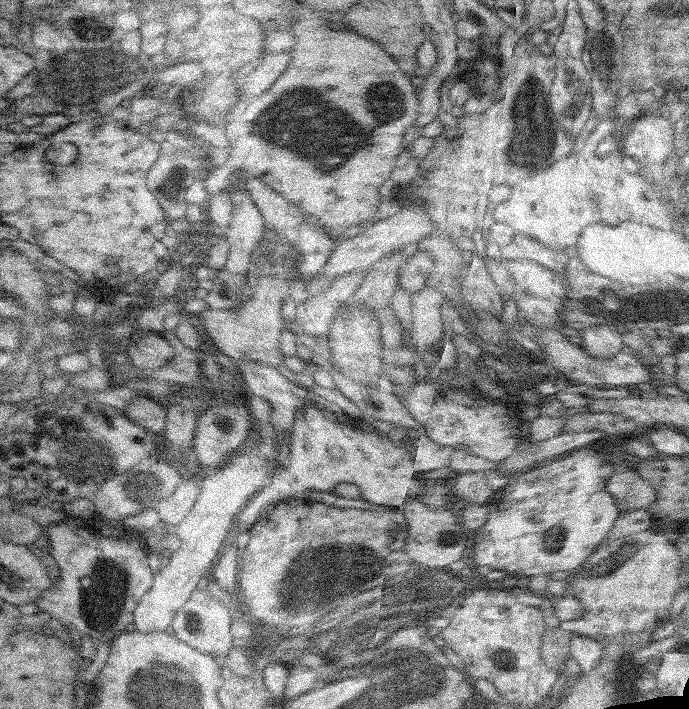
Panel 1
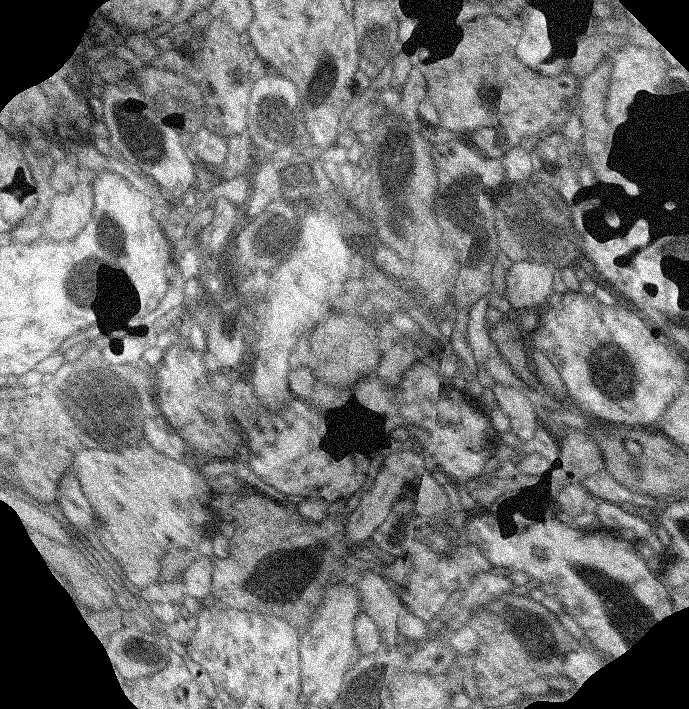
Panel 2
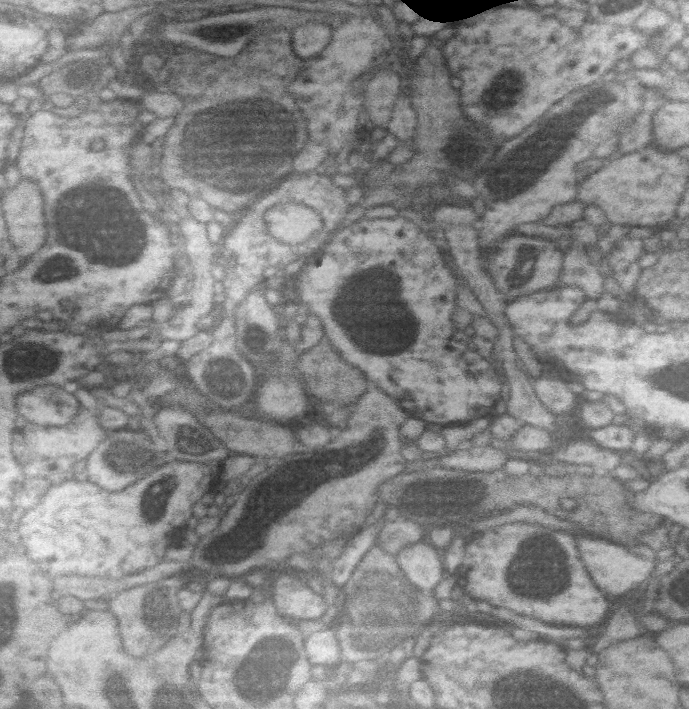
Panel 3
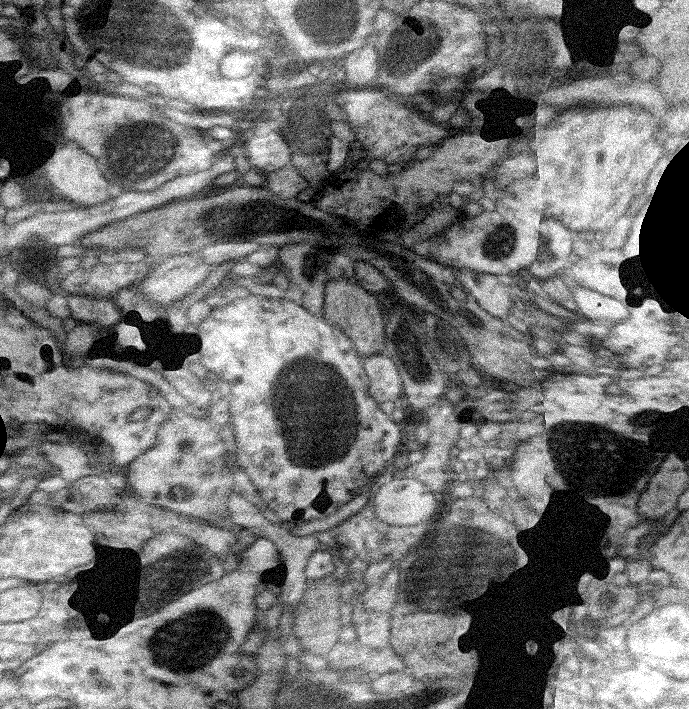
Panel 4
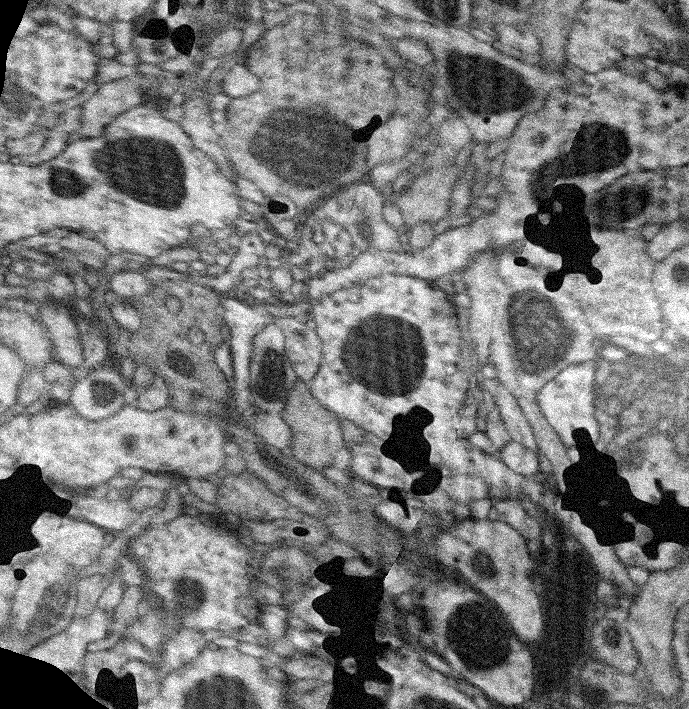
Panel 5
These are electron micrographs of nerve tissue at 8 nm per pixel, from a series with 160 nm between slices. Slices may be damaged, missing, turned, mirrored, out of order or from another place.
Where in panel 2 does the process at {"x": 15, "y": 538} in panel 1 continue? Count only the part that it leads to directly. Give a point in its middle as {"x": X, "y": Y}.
{"x": 238, "y": 11}

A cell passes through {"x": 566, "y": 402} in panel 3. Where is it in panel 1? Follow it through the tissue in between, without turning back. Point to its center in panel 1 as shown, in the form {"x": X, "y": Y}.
{"x": 602, "y": 342}

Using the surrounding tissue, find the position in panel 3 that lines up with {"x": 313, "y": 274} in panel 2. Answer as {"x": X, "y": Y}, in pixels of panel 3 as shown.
{"x": 278, "y": 386}

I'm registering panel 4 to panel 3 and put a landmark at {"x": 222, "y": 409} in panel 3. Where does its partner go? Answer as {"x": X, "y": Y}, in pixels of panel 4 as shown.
{"x": 449, "y": 313}

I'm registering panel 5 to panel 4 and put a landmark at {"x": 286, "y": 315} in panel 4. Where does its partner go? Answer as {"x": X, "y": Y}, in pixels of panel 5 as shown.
{"x": 384, "y": 432}

